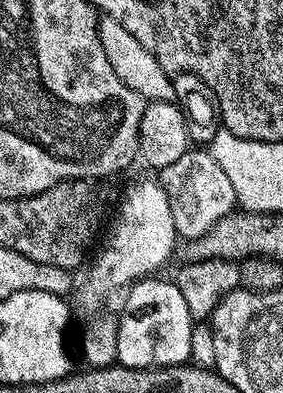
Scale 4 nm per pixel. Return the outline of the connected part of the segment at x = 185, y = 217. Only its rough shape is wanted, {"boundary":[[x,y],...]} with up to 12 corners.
{"boundary":[[207,149],[162,168],[174,234],[190,241],[236,210]]}

